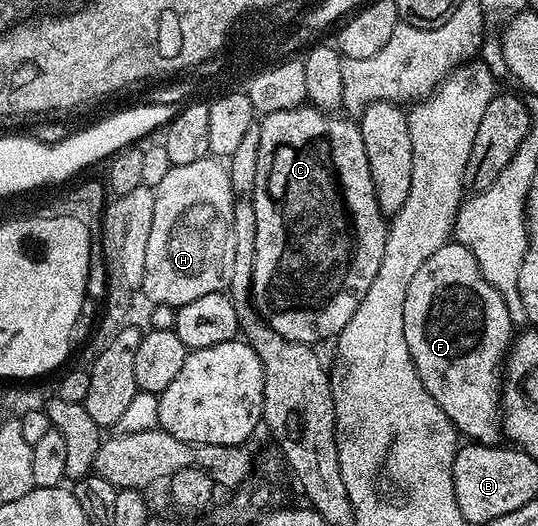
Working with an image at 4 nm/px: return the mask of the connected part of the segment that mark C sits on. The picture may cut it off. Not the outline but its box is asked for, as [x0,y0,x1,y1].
[251,104,389,344]

